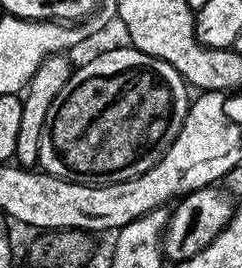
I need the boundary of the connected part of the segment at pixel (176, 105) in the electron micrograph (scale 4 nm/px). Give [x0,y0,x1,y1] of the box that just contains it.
[38,47,192,183]

